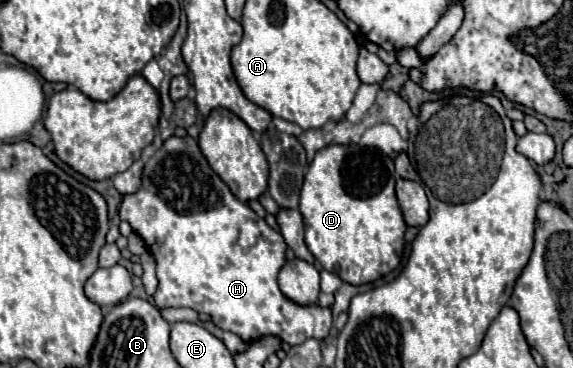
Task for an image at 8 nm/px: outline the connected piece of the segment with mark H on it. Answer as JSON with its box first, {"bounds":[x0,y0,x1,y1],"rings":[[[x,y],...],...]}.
{"bounds":[120,135,332,345],"rings":[[[172,135],[172,137],[168,137],[166,141],[164,141],[164,145],[154,153],[154,157],[152,159],[148,159],[148,163],[146,163],[146,167],[144,167],[144,173],[142,173],[142,189],[140,191],[136,191],[136,193],[132,193],[132,195],[124,195],[124,199],[122,199],[122,205],[120,205],[120,219],[126,219],[130,225],[132,225],[132,229],[134,229],[134,233],[138,233],[142,239],[144,239],[144,243],[146,243],[146,247],[148,247],[148,251],[154,255],[154,259],[156,259],[156,275],[158,275],[158,281],[160,281],[160,285],[158,285],[158,291],[154,293],[154,303],[156,303],[156,307],[190,307],[190,309],[194,309],[194,311],[204,311],[204,313],[208,313],[210,317],[212,317],[212,321],[214,321],[214,325],[218,325],[220,329],[224,329],[224,331],[232,331],[232,333],[236,333],[236,335],[240,335],[244,341],[258,341],[260,337],[266,337],[266,335],[276,335],[276,337],[280,337],[284,343],[290,343],[290,345],[300,345],[300,343],[304,343],[306,339],[318,339],[318,341],[322,341],[326,335],[328,335],[328,331],[330,331],[330,327],[332,327],[332,311],[328,309],[328,307],[320,307],[320,305],[298,305],[296,301],[292,301],[292,299],[288,299],[282,291],[280,291],[280,287],[278,287],[278,271],[280,271],[280,267],[284,265],[284,261],[286,261],[286,257],[284,257],[284,251],[286,251],[286,243],[284,243],[284,239],[282,239],[282,235],[278,233],[278,231],[274,231],[262,217],[258,217],[250,207],[248,207],[248,203],[244,203],[244,201],[240,201],[232,191],[230,191],[230,187],[212,171],[212,167],[208,165],[208,161],[204,159],[204,155],[200,153],[200,149],[198,149],[198,141],[196,139],[192,139],[192,137],[176,137],[176,135]]]}

